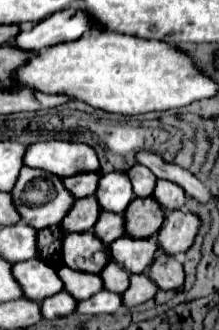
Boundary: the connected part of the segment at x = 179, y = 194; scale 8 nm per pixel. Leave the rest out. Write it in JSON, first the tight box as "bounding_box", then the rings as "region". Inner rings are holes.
{"bounding_box":[152,181,186,211],"region":[[[156,181],[156,187],[154,187],[154,193],[152,197],[158,201],[158,205],[164,209],[164,211],[174,211],[174,209],[182,209],[184,207],[184,201],[186,201],[186,195],[184,191],[174,185],[172,181]]]}

